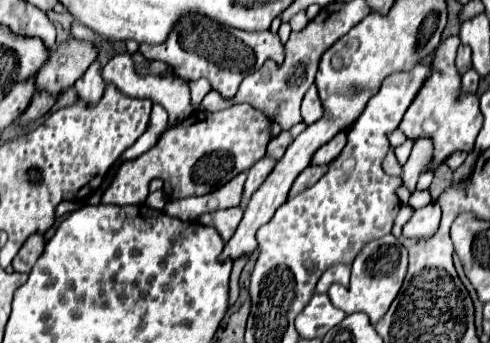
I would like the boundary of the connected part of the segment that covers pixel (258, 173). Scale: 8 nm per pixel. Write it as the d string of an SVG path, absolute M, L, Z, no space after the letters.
M264 155L260 161L256 161L248 169L248 179L246 179L246 185L244 185L244 201L250 199L250 195L264 183L264 179L270 175L270 171L274 169L274 165L276 165L276 159Z

